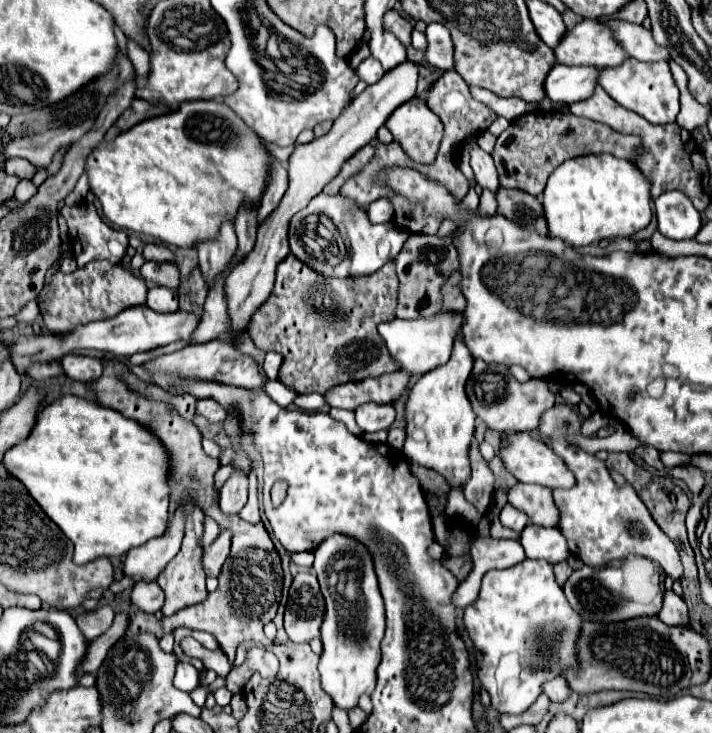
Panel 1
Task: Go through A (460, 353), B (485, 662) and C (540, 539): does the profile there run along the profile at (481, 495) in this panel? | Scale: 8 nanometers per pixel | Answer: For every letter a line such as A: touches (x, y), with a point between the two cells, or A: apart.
A: touches (470, 462)
B: apart
C: apart

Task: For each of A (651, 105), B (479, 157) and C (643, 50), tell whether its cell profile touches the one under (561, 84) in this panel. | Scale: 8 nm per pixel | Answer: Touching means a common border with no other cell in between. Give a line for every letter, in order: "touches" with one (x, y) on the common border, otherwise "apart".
A: touches (598, 77)
B: apart
C: apart

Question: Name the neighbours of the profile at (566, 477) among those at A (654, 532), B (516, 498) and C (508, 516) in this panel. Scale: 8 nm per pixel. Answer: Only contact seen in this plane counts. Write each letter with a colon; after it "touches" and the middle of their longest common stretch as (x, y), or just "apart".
A: touches (563, 461)
B: touches (536, 483)
C: apart

